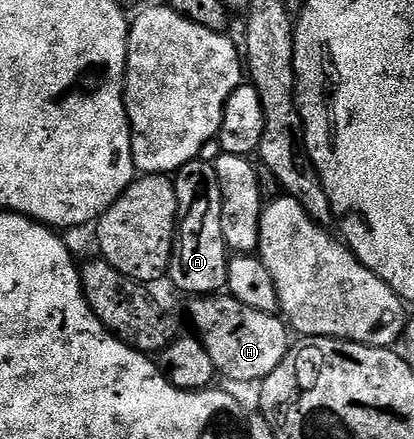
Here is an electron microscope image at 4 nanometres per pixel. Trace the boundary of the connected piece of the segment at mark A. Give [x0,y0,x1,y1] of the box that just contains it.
[168,162,231,296]

